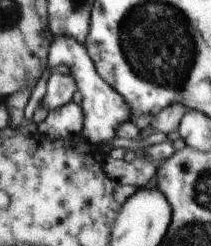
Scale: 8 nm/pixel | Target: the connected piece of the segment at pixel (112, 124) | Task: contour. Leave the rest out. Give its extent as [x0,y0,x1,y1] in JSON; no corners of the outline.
[48,37,135,146]

